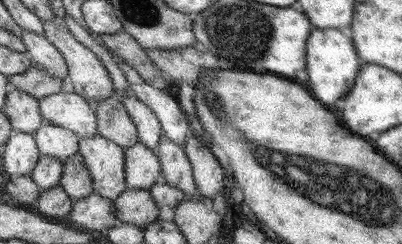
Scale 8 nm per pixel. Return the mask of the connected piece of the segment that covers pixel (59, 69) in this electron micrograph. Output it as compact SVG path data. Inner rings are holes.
M23 30L21 39L26 45L27 54L42 72L68 79L68 67L62 53L44 36L38 36L29 30Z

